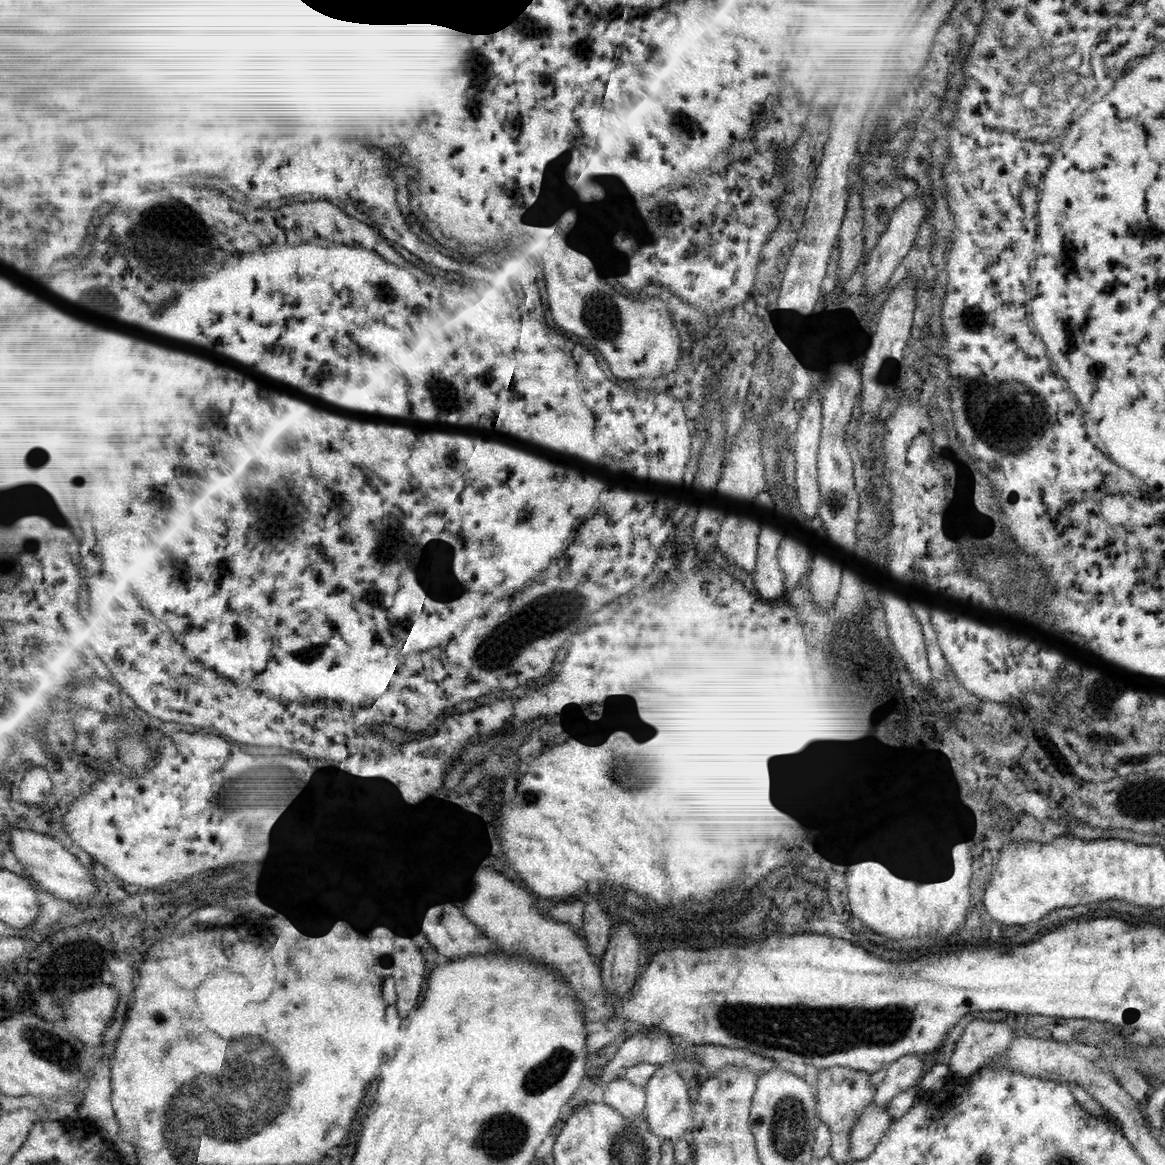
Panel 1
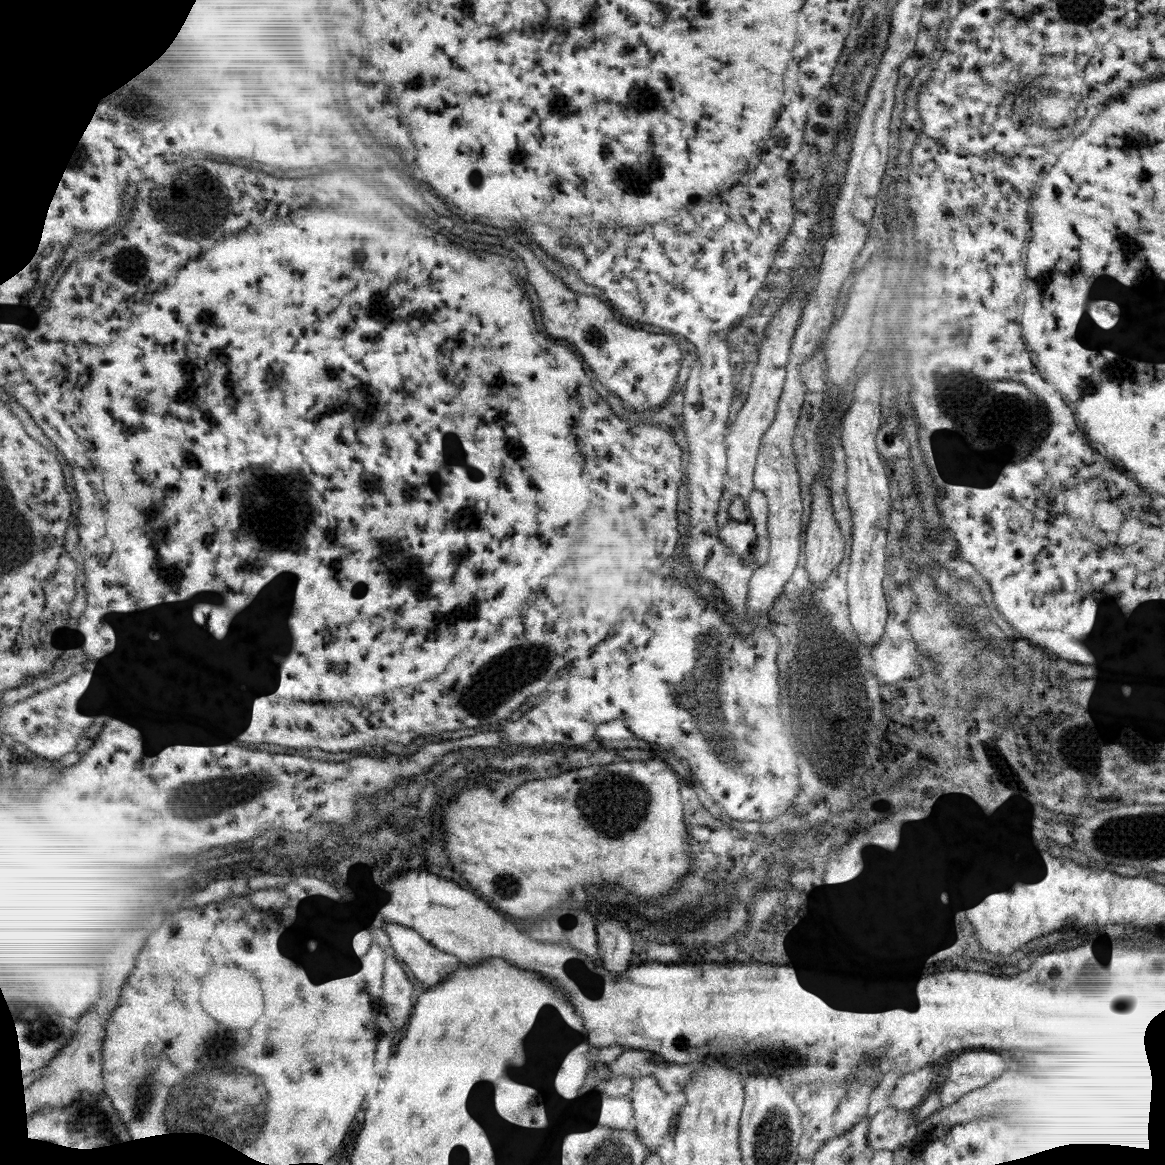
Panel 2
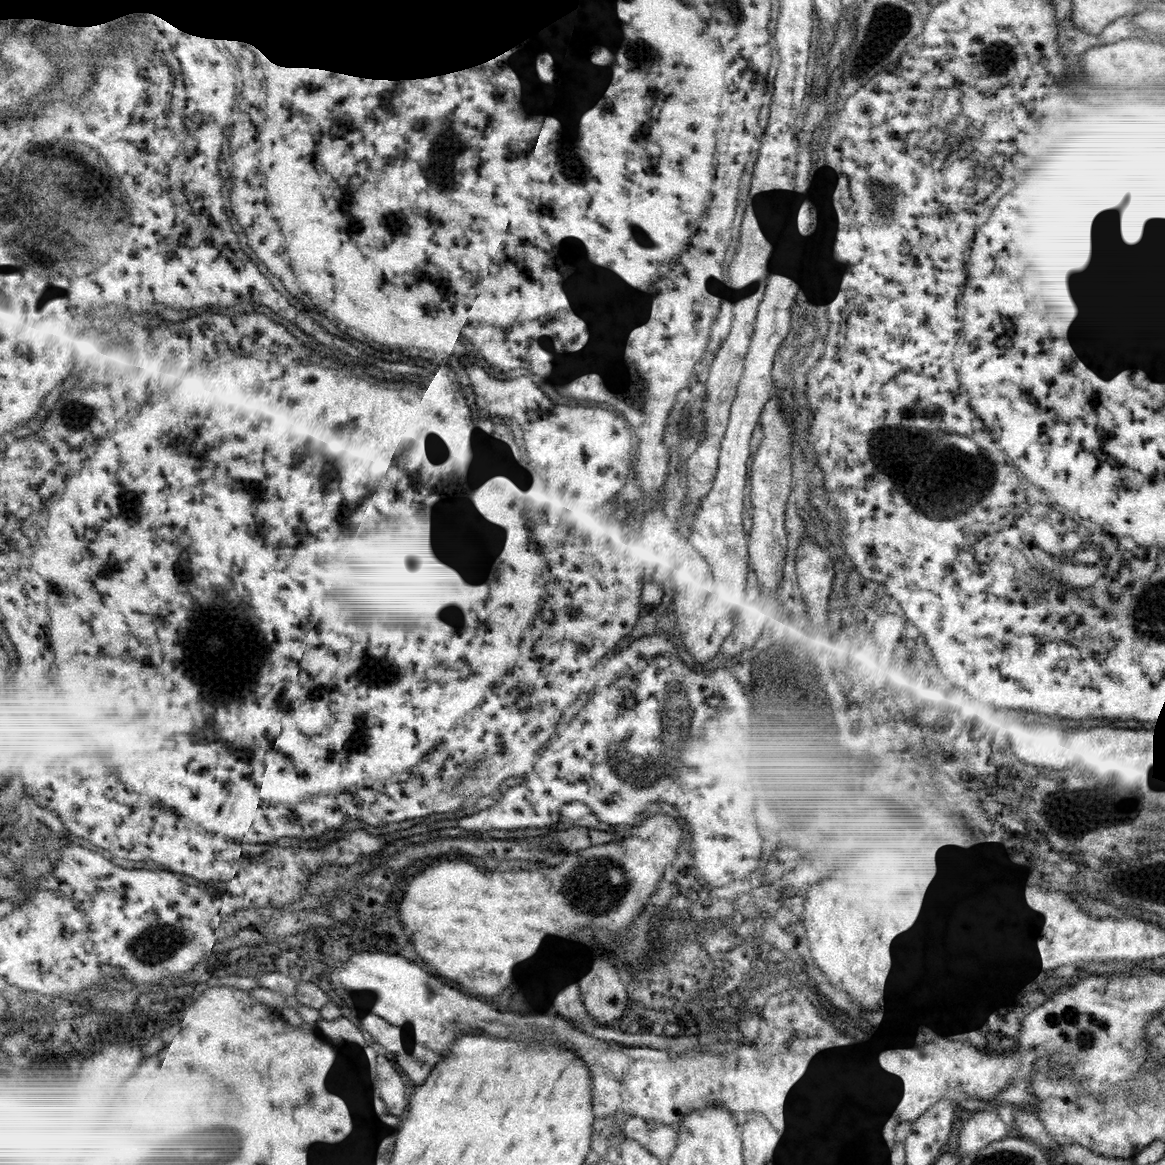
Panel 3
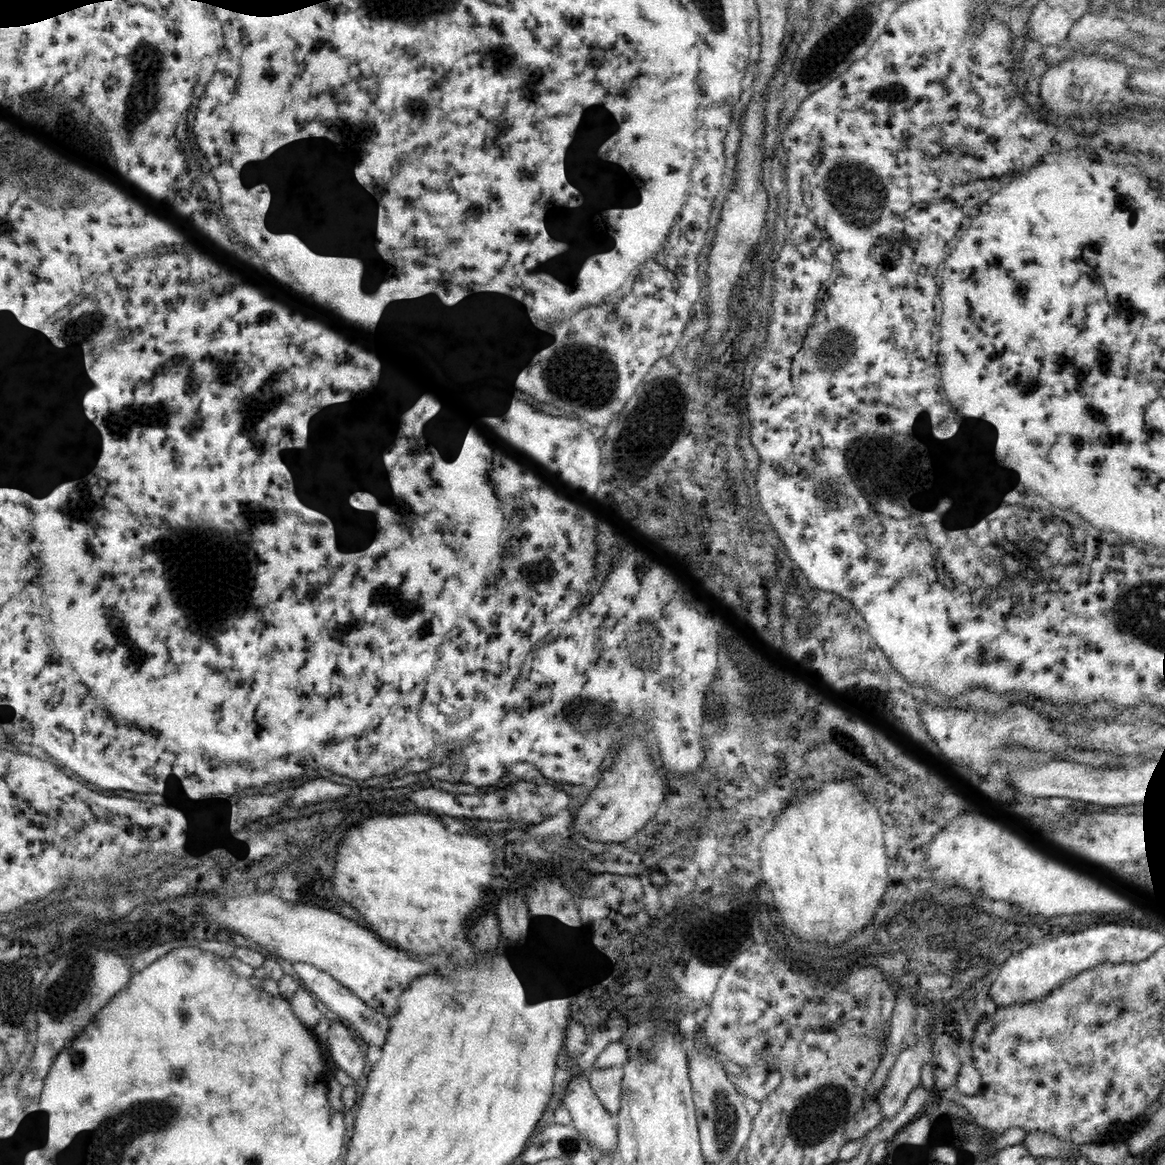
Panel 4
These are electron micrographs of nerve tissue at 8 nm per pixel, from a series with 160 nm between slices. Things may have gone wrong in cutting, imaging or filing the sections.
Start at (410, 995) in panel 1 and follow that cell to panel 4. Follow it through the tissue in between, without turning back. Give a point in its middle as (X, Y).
(343, 1053)

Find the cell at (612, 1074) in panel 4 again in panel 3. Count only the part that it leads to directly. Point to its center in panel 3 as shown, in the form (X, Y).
(658, 1139)

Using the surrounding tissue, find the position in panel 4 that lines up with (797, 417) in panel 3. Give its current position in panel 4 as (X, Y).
(762, 419)

